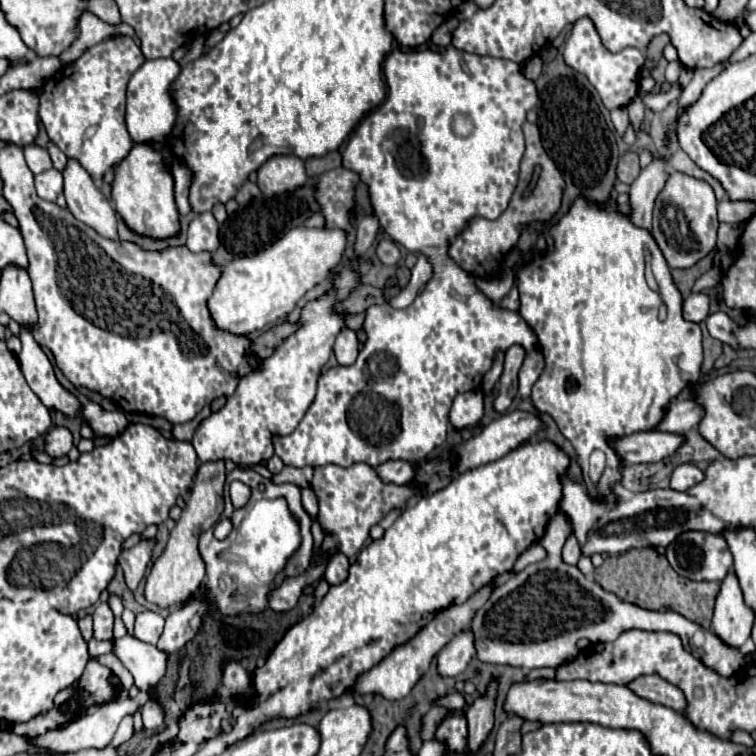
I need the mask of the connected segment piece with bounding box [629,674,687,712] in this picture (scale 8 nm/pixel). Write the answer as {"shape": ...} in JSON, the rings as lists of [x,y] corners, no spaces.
{"shape":[[[653,674],[653,676],[641,676],[641,678],[633,680],[629,684],[629,688],[637,696],[647,698],[647,700],[657,702],[657,704],[663,704],[663,706],[669,706],[675,712],[685,712],[685,708],[687,708],[685,694],[677,686],[669,684],[667,680],[663,680],[657,674]]]}

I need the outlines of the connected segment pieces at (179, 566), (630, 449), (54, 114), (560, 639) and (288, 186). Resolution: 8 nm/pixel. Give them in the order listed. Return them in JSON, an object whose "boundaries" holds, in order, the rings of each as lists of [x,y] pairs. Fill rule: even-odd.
{"boundaries":[[[[207,462],[207,464],[199,466],[199,470],[195,474],[191,498],[187,500],[187,504],[181,512],[181,518],[177,520],[175,528],[171,530],[171,536],[169,536],[169,542],[167,542],[163,554],[155,560],[151,574],[147,576],[145,598],[149,602],[155,602],[161,608],[169,608],[173,604],[185,602],[191,594],[195,594],[199,590],[199,586],[205,578],[205,564],[201,560],[197,542],[199,542],[199,534],[203,534],[205,530],[215,526],[221,518],[223,484],[225,484],[225,464],[223,462]]],[[[651,430],[631,434],[629,438],[621,438],[621,442],[617,442],[617,450],[621,450],[621,458],[625,458],[627,464],[643,464],[659,462],[667,456],[673,456],[683,442],[683,434]]],[[[129,36],[107,38],[97,46],[89,48],[81,58],[77,58],[71,66],[65,66],[57,74],[53,74],[41,88],[41,108],[39,116],[49,134],[49,140],[71,160],[77,160],[93,180],[103,180],[105,172],[119,166],[135,146],[125,128],[125,92],[127,82],[133,72],[145,62],[141,48]]],[[[559,512],[555,518],[551,518],[545,538],[541,538],[541,546],[545,546],[549,556],[543,562],[529,564],[519,572],[519,576],[495,588],[487,602],[473,614],[469,628],[475,634],[477,660],[529,670],[547,666],[555,668],[571,662],[577,656],[579,638],[587,638],[591,642],[611,642],[617,638],[617,634],[621,634],[621,630],[639,628],[649,632],[671,632],[679,636],[683,648],[719,676],[729,678],[737,674],[741,664],[745,664],[741,652],[725,646],[711,630],[703,630],[695,622],[689,622],[671,610],[653,612],[621,602],[621,598],[605,592],[595,580],[583,576],[577,566],[561,562],[561,548],[569,534],[571,522],[563,512]],[[697,634],[703,636],[701,642],[695,640]]],[[[275,156],[257,172],[257,184],[267,198],[293,192],[305,182],[305,166],[297,156]]]]}

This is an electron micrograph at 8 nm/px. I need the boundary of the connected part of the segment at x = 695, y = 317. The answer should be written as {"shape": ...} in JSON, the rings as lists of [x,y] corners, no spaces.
{"shape":[[[693,292],[683,304],[683,318],[689,322],[701,322],[709,314],[711,298],[705,292]]]}

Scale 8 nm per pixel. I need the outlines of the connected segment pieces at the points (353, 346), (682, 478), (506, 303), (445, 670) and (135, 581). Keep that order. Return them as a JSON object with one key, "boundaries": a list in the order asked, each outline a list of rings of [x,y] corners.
{"boundaries":[[[[351,328],[341,330],[341,334],[335,340],[335,358],[339,362],[339,366],[351,366],[357,360],[359,354],[359,342],[357,336]]],[[[681,464],[673,470],[671,488],[673,490],[689,490],[697,482],[701,482],[701,478],[703,478],[703,472],[695,464]]],[[[511,288],[509,294],[501,300],[501,308],[507,308],[507,310],[519,310],[519,292],[517,288]]],[[[469,630],[457,634],[437,652],[435,658],[439,676],[459,676],[473,658],[473,638],[469,638]]],[[[143,540],[137,546],[123,550],[123,554],[119,558],[119,566],[123,568],[129,590],[135,590],[139,586],[139,582],[143,580],[147,564],[151,560],[151,552],[153,552],[153,540]]]]}

